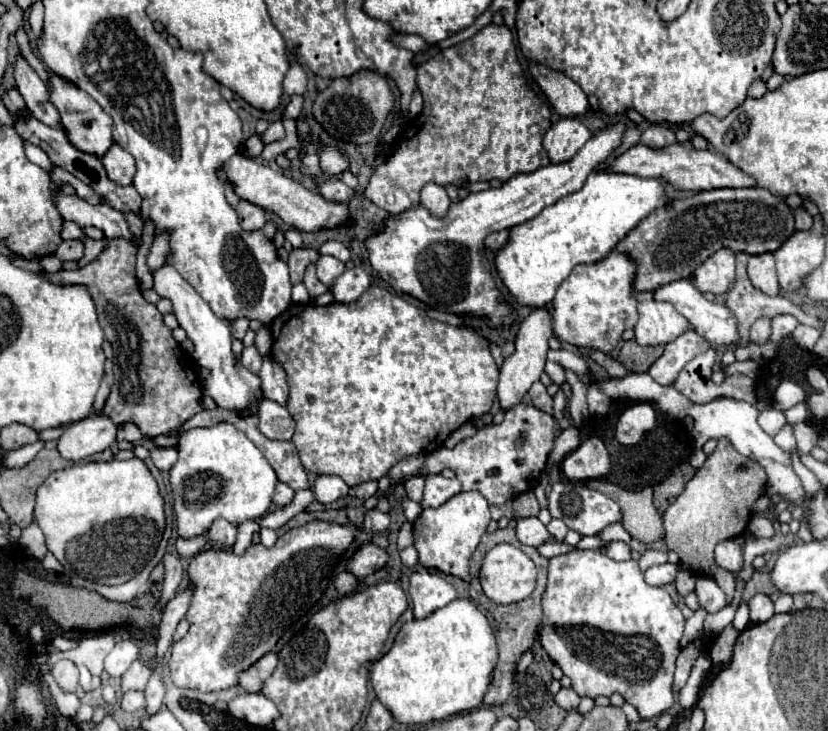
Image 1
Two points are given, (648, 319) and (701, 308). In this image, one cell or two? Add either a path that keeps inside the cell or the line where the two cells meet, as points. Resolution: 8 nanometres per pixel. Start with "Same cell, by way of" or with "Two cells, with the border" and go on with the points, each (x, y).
Two cells, with the border (650, 296), (657, 301), (672, 303), (673, 307), (689, 321), (691, 329)

